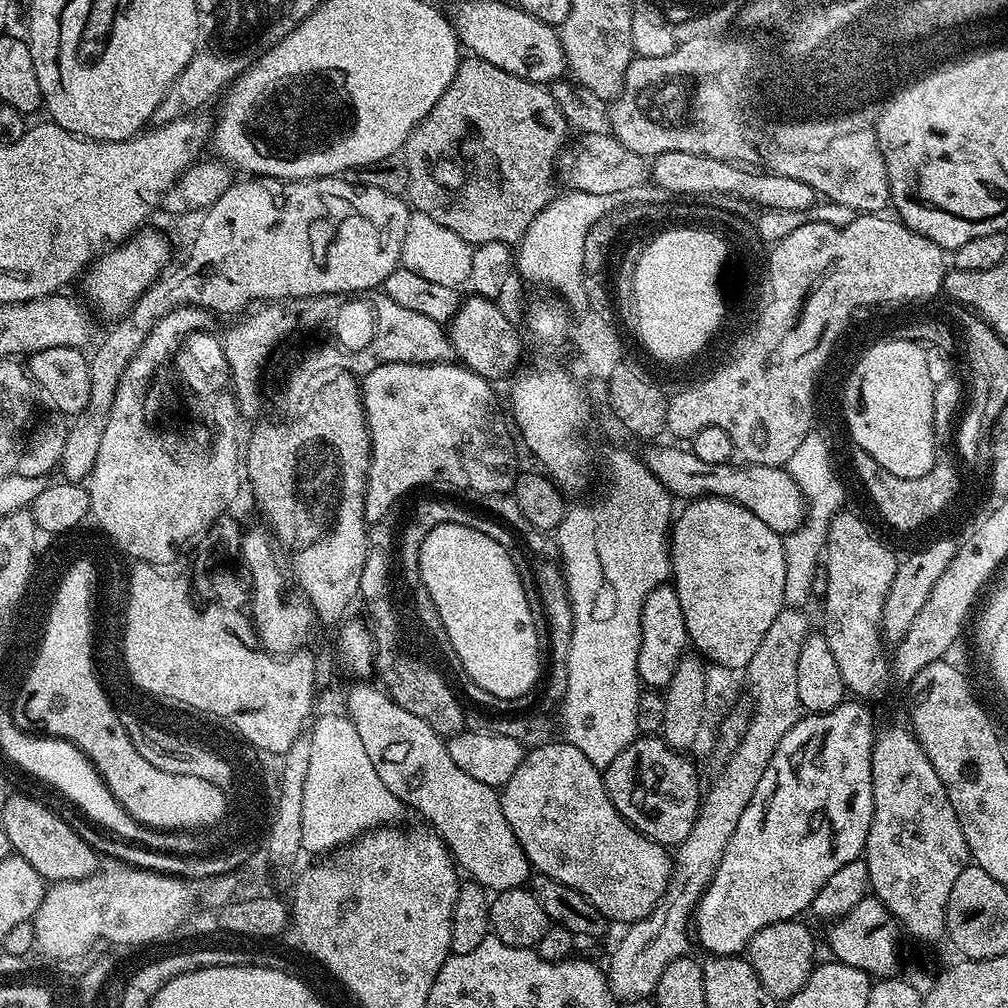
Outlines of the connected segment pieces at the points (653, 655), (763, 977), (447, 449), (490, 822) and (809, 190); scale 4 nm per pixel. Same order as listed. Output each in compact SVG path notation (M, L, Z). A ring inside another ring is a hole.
M662 582L657 588L652 588L646 602L642 602L638 647L634 652L639 683L646 684L644 686L652 690L664 690L678 670L678 664L685 657L689 644L686 622L682 618L682 606L678 602L675 587Z
M799 919L774 922L770 926L758 930L754 934L754 938L750 938L746 949L746 958L750 962L750 966L754 966L754 974L758 974L762 986L777 1002L798 994L798 990L802 990L802 986L806 986L818 960L816 940L812 937L811 930L800 923L804 922Z
M459 362L387 364L362 377L364 417L372 443L364 495L364 519L369 525L381 523L387 517L384 515L395 506L396 499L419 484L453 484L456 488L480 492L481 497L511 493L518 475L516 444L512 441L513 429L506 416L504 421L492 388L495 387L487 378Z
M356 682L352 689L348 692L348 709L346 709L346 715L348 719L352 721L354 729L358 732L358 737L362 740L363 749L366 750L367 757L370 758L371 765L374 766L374 770L377 771L378 777L382 778L383 785L394 794L403 805L406 805L414 810L421 819L426 822L438 836L444 841L449 852L453 857L453 861L477 884L482 885L485 891L491 893L505 892L508 889L514 889L517 887L523 887L532 876L532 867L529 860L526 858L525 851L522 850L521 844L517 840L517 836L510 828L510 824L506 822L506 816L502 813L502 806L499 791L490 786L486 786L484 782L478 782L478 778L470 778L470 774L466 774L466 770L458 770L458 766L454 762L454 758L450 758L448 753L448 746L445 737L440 736L434 730L430 730L430 726L426 726L426 722L422 722L422 718L416 717L414 714L410 714L410 710L402 710L402 706L398 706L398 702L394 702L387 691L381 690L379 687L374 688L368 684L370 682Z
M681 151L662 153L653 159L650 174L654 182L671 195L714 194L729 195L749 203L760 204L759 207L798 210L805 213L816 202L813 188L794 178L783 178L760 170L749 170L731 161L710 158L706 155L685 154Z

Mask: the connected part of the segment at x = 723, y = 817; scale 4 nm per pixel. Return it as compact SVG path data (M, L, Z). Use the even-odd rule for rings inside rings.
M786 606L774 618L770 630L766 630L766 638L762 638L762 646L750 658L746 669L746 688L752 691L752 700L756 705L752 708L752 717L744 728L744 737L736 748L736 753L724 764L724 769L712 780L712 785L707 785L700 802L700 812L696 816L694 826L688 837L682 841L674 852L672 865L672 878L666 888L666 894L661 898L660 904L646 918L635 920L633 924L623 929L624 937L616 944L612 952L612 961L606 964L608 984L612 987L612 994L622 1002L644 1000L655 993L658 986L658 978L662 978L662 970L670 966L672 960L679 956L689 955L688 940L690 944L690 925L694 920L696 903L707 890L708 883L714 878L718 870L718 862L722 862L722 854L728 845L730 834L734 834L734 826L738 826L738 818L742 818L742 810L754 798L754 790L758 790L758 782L762 782L762 774L774 758L774 750L778 750L778 742L800 720L802 709L798 698L798 654L802 650L802 642L810 635L808 628L808 616L796 606Z

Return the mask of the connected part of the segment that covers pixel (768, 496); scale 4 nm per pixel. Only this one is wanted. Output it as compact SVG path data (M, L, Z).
M682 446L676 447L680 448L652 448L642 456L645 466L656 475L658 482L662 482L662 486L666 486L666 490L671 492L673 497L686 498L685 500L700 499L703 496L726 497L730 501L746 506L751 513L758 515L758 518L766 523L766 526L781 536L788 535L804 523L807 504L801 488L794 482L787 469L744 462L739 462L740 464L736 464L737 462L710 464L699 461L698 456L692 453L691 449Z

